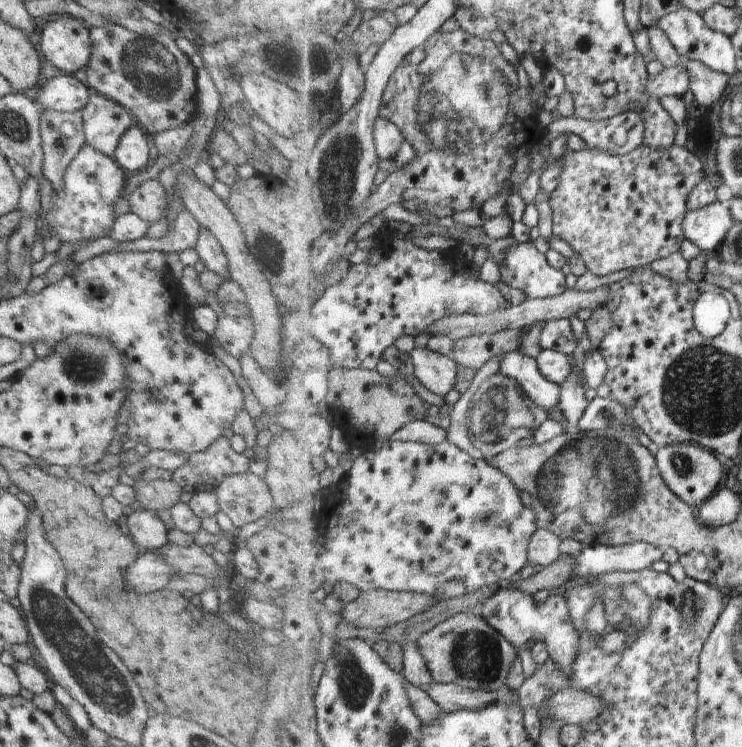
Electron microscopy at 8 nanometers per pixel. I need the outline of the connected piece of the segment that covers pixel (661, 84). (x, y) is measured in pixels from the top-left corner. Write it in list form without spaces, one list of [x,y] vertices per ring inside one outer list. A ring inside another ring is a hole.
[[[680,62],[672,68],[664,69],[662,74],[651,79],[648,90],[651,97],[659,99],[668,95],[684,97],[691,89],[691,81],[688,67]]]

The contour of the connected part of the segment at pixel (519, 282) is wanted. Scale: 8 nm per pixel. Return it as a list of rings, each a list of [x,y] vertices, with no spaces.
[[[533,242],[518,243],[512,254],[501,264],[503,281],[512,288],[522,289],[529,299],[545,299],[564,294],[566,274],[554,268]]]

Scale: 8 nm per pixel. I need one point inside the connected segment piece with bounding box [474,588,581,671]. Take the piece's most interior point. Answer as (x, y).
(517, 614)

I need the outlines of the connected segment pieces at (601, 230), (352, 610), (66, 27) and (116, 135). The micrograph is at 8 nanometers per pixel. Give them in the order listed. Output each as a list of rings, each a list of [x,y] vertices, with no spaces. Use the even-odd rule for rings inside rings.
[[[640,145],[636,150],[627,155],[615,155],[598,149],[586,148],[583,151],[572,151],[568,148],[561,158],[561,172],[558,188],[552,194],[554,234],[568,242],[574,252],[578,252],[585,259],[587,268],[598,276],[610,274],[610,272],[620,272],[626,268],[639,268],[656,262],[658,258],[668,258],[674,252],[682,250],[682,244],[686,242],[685,220],[689,210],[689,198],[693,190],[704,181],[704,164],[702,160],[688,150],[686,147],[674,145],[669,149],[654,149],[646,145]]]
[[[378,589],[363,591],[355,601],[346,603],[348,622],[384,632],[392,624],[402,624],[412,616],[430,610],[439,602],[429,594]]]
[[[69,14],[49,20],[40,36],[44,60],[60,72],[78,75],[89,64],[93,48],[91,31],[84,22]]]
[[[91,92],[81,115],[86,144],[110,158],[124,132],[138,125],[125,107],[97,92]]]

